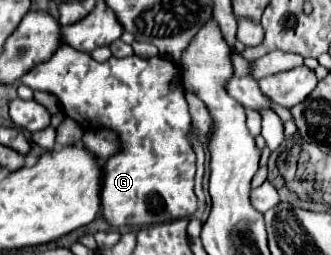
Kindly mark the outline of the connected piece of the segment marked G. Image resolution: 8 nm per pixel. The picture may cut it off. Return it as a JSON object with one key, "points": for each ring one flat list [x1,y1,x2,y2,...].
{"points":[[60,46,54,56,50,60,46,60,44,64,38,64,34,66,28,74,22,76,22,84,30,86,32,90,44,90,44,92,52,92,62,108,64,108,64,114,74,118,78,124,86,126,86,128,92,128,92,126,98,126,98,128,108,128,112,132,116,132,118,140,120,140,120,152,110,156,104,164,102,164,102,186,100,186,100,202,102,202,102,218,110,224,110,226,150,226,150,224,162,224,162,222,170,222,170,220,178,220,178,218,186,218,186,216,192,216,196,212,196,196,194,196,194,168,196,168,196,156,192,152,192,146,186,138,188,134,188,128,190,128,190,114,188,114,188,104,186,104,186,98,184,98,184,92,182,92,182,86,180,86,180,68,178,64,162,58,162,56,156,56,156,58,140,58,140,56,128,56,128,58,110,58,106,62,96,62,90,54,86,52,78,52,70,46]]}

